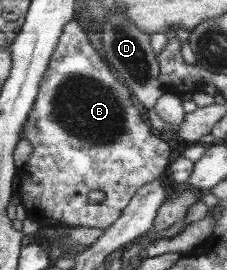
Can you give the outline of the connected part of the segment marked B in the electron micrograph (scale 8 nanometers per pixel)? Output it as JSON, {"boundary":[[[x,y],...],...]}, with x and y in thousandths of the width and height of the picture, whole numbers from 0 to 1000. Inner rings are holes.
{"boundary":[[[322,70],[286,100],[260,174],[233,196],[229,233],[176,319],[159,393],[145,396],[97,496],[145,541],[145,563],[123,596],[84,622],[88,696],[75,704],[75,726],[119,804],[154,819],[176,844],[295,848],[374,837],[471,852],[542,793],[551,759],[595,704],[648,674],[692,667],[744,607],[744,541],[656,489],[656,467],[621,444],[612,407],[577,385],[577,356],[551,333],[551,315],[507,289],[489,252],[401,170],[357,89]],[[410,704],[445,704],[458,715],[463,737],[449,752],[401,756],[392,719]]]}

